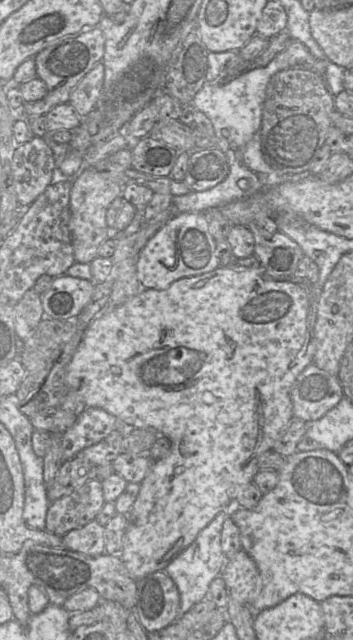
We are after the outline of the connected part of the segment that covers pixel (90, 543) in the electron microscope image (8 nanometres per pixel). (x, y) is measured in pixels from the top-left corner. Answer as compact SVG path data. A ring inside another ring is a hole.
M92 520L83 527L67 532L63 537L64 548L90 557L105 553L104 526Z

